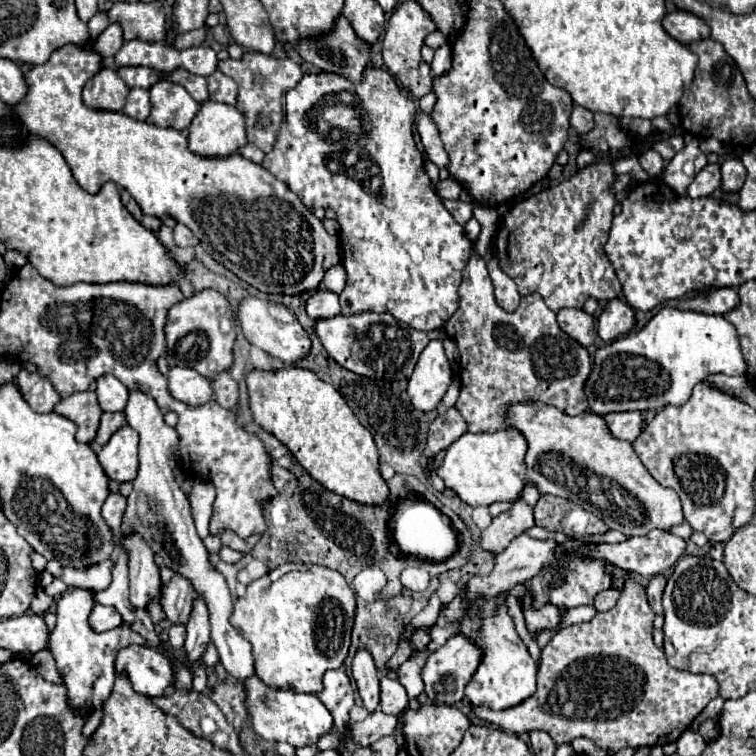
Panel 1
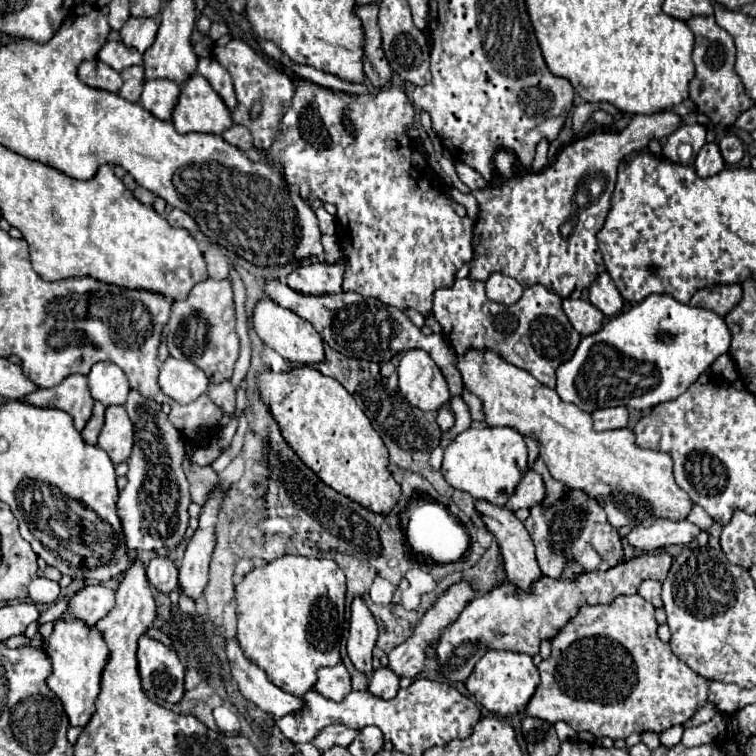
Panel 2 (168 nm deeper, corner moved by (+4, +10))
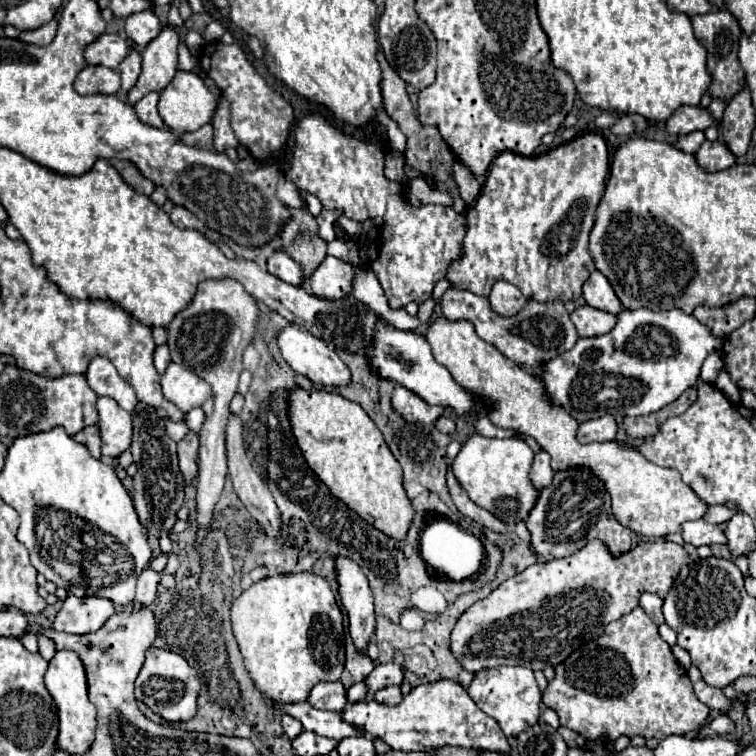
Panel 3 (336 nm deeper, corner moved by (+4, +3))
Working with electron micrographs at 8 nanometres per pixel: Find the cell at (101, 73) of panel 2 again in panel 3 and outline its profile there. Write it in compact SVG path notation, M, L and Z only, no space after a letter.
M86 66L74 82L78 94L118 94L120 76L116 70L106 66Z

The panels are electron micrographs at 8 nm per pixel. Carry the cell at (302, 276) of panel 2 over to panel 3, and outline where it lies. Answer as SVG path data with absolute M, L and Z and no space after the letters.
M274 252L268 258L268 272L292 286L302 286L306 280L302 266L298 262L294 262L286 252Z

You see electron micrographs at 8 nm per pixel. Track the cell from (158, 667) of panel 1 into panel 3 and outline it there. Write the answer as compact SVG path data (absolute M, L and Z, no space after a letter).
M154 646L146 650L146 662L136 678L136 692L134 692L136 700L144 702L164 720L180 722L180 720L190 720L196 714L198 690L200 690L198 674L188 666L188 662L182 656Z

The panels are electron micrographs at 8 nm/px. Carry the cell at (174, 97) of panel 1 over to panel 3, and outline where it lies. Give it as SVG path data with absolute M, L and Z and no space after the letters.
M150 92L140 102L136 102L134 108L136 108L138 118L144 124L150 124L154 128L164 128L164 122L162 122L162 118L158 114L158 100L160 100L160 94L158 92Z

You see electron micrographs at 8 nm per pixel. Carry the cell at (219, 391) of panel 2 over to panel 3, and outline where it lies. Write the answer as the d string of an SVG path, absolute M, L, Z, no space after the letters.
M230 414L228 424L226 424L226 452L228 452L228 474L230 474L230 480L234 484L234 490L236 490L238 498L242 500L242 504L246 506L250 516L260 522L260 526L266 530L266 534L276 536L278 530L280 530L278 508L274 504L274 498L272 498L270 490L264 486L264 480L258 476L258 472L254 472L252 464L246 458L244 440L242 440L242 420L236 414Z

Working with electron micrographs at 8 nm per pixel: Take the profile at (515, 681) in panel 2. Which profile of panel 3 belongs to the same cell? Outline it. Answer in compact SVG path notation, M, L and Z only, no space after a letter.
M500 666L500 668L484 668L474 674L474 680L468 688L470 698L492 716L506 736L518 736L526 728L534 726L540 718L540 702L542 692L536 684L534 672L526 666Z

